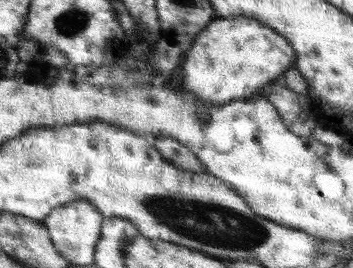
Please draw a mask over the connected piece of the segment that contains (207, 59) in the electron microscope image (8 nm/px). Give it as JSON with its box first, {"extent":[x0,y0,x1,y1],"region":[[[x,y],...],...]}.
{"extent":[182,17,297,106],"region":[[[222,17],[197,34],[185,57],[182,70],[187,96],[210,106],[222,106],[240,98],[248,100],[264,84],[281,78],[297,60],[290,42],[270,26],[248,18]]]}

